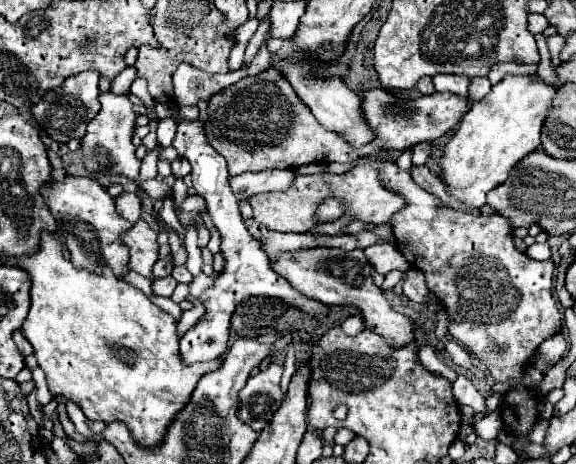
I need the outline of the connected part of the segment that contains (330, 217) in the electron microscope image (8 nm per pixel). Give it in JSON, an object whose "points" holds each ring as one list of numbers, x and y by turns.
{"points":[[326,199,326,201,318,207,318,217,320,217,322,221,336,221,338,217,342,217,342,205,340,205,340,201]]}

